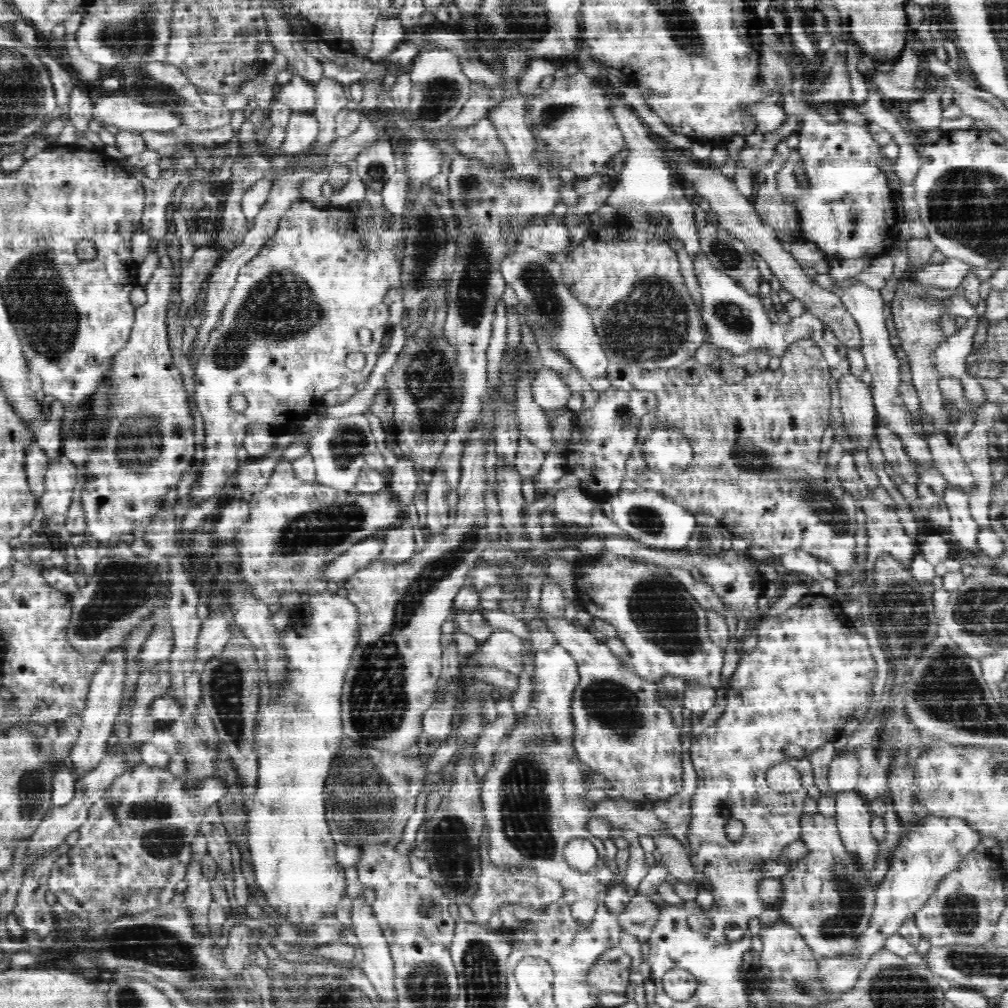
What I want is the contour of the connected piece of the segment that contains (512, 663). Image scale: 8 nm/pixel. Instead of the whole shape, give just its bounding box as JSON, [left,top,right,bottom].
[473,629,524,676]

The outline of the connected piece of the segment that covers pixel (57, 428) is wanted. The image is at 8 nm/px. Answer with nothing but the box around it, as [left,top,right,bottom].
[36,400,65,458]

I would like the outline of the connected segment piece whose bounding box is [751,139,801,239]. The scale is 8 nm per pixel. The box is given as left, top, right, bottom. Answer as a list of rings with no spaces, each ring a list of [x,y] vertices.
[[[786,139],[784,142],[778,142],[770,162],[754,173],[755,189],[751,203],[754,205],[754,210],[776,233],[790,228],[793,236],[798,239],[800,238],[800,217],[794,214],[790,206],[780,204],[780,195],[776,192],[776,172],[784,166],[792,153],[793,151],[786,145]]]

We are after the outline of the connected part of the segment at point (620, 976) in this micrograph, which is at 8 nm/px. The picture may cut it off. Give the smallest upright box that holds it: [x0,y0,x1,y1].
[585,947,630,992]

